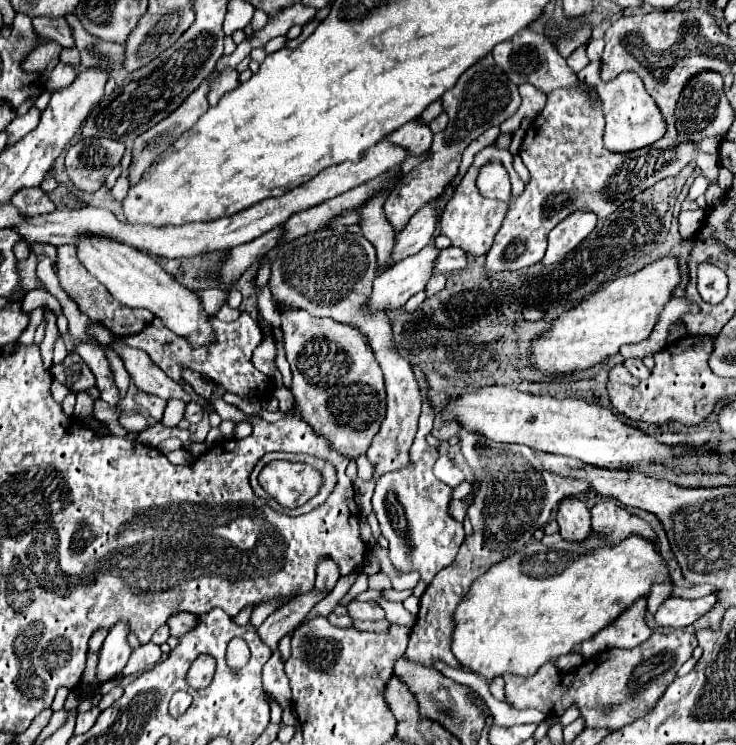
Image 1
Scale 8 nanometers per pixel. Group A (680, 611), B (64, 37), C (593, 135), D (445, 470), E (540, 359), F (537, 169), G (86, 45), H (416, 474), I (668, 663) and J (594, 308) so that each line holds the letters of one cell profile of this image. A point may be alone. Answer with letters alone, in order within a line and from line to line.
A
B
C F
D
E J
G
H
I

